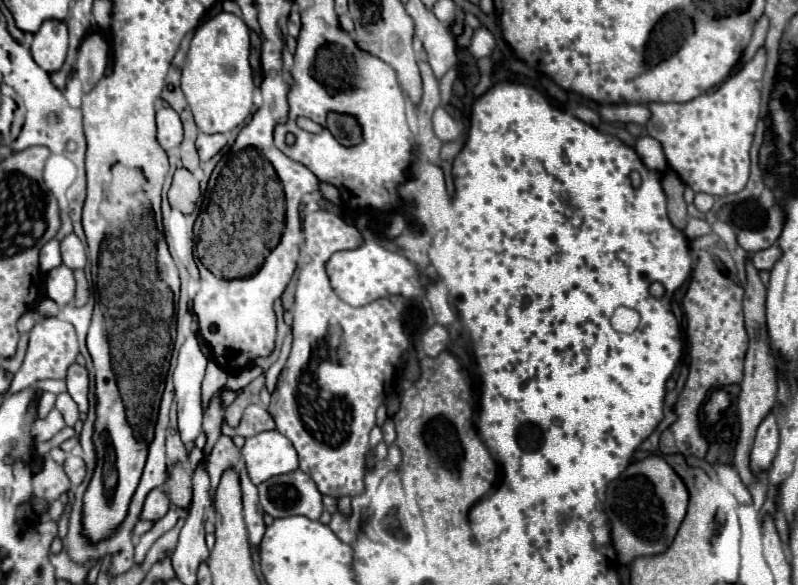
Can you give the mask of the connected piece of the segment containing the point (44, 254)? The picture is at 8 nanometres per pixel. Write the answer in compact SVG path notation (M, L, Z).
M52 239L48 241L42 249L40 249L40 271L48 273L54 267L60 267L62 259L60 259L60 249L58 249L58 241Z

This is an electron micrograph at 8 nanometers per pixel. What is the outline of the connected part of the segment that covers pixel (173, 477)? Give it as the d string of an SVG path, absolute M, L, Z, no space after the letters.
M174 463L170 473L168 473L166 493L168 493L168 497L174 505L178 505L178 507L188 507L190 505L190 499L192 499L190 475L180 463Z

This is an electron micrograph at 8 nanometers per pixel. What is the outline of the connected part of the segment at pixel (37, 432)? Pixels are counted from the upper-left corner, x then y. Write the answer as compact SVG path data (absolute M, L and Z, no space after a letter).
M52 409L44 419L36 419L36 421L34 421L32 437L34 437L36 441L50 441L64 425L66 425L66 423L64 423L60 411L58 411L58 409Z

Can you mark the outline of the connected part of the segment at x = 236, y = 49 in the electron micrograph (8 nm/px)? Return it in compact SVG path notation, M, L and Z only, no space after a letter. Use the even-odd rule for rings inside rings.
M220 13L196 29L182 69L182 91L202 133L228 133L250 115L254 81L248 53L248 27L234 13Z

